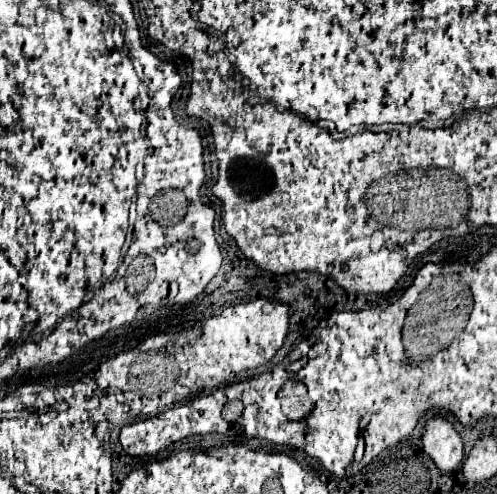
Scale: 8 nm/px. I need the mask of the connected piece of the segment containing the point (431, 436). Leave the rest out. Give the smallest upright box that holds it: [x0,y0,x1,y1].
[423,418,463,474]

